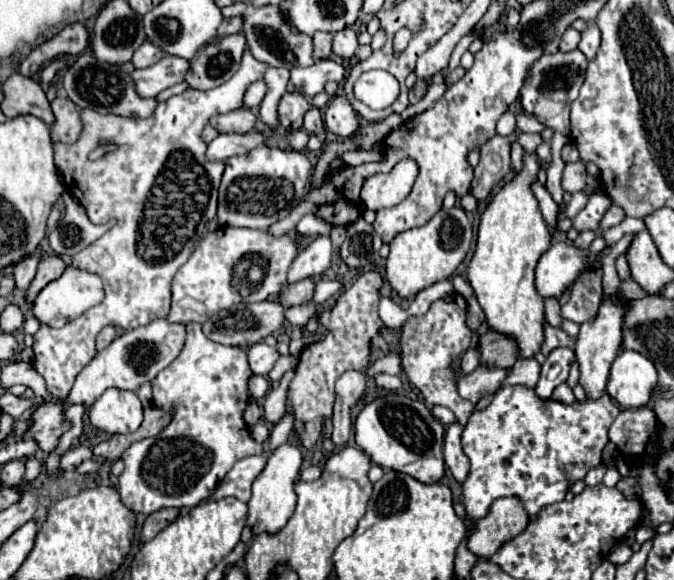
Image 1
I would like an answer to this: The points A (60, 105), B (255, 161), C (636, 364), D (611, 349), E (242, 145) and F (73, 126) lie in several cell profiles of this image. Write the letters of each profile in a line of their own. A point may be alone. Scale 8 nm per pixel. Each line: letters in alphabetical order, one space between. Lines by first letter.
A F
B
C
D
E

